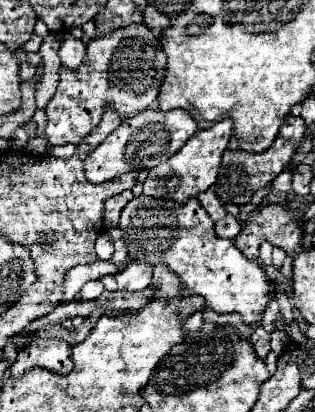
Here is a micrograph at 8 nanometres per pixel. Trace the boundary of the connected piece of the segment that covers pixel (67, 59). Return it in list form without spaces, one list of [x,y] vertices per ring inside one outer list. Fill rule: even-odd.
[[[64,35],[64,41],[62,41],[62,47],[60,47],[58,55],[60,55],[62,65],[66,65],[70,69],[76,69],[76,67],[80,67],[82,59],[86,55],[86,45],[72,35]]]

